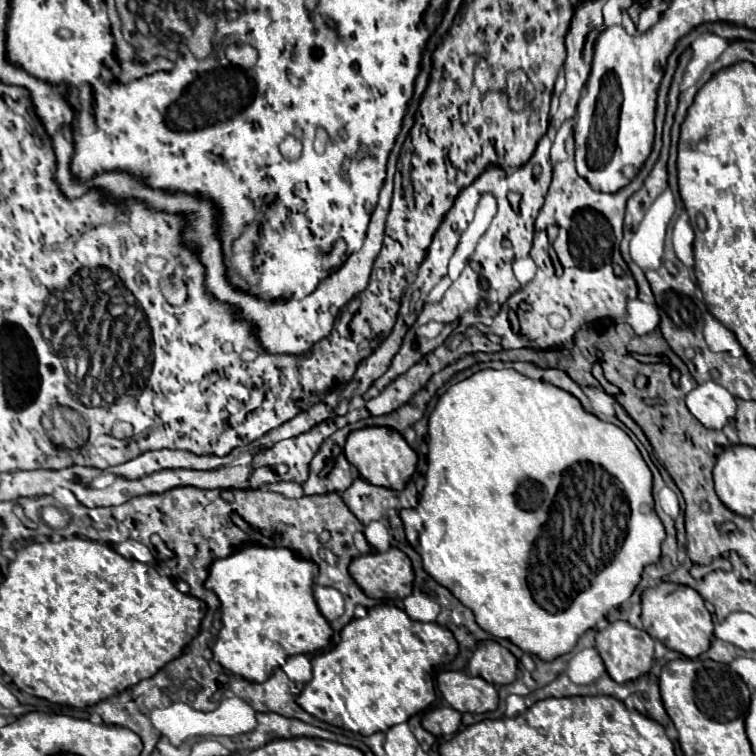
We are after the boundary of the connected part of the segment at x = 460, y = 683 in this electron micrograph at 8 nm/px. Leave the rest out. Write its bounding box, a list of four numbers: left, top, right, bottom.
[436,671,498,713]

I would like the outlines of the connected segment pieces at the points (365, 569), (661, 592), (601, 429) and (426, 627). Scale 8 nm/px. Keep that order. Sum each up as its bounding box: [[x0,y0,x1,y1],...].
[[348,547,414,601],[642,583,714,659],[400,369,666,661],[296,605,458,735]]

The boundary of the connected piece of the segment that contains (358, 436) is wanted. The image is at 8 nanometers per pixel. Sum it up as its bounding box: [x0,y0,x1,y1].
[344,427,416,491]

